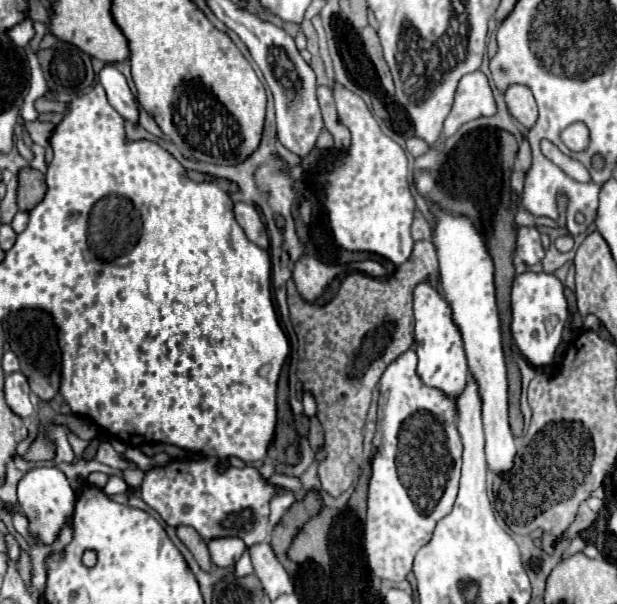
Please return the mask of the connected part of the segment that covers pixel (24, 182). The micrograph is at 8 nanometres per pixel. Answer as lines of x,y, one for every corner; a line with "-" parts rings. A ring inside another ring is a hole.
24,168
18,172
18,208
32,210
36,202
44,196
44,174
34,168

